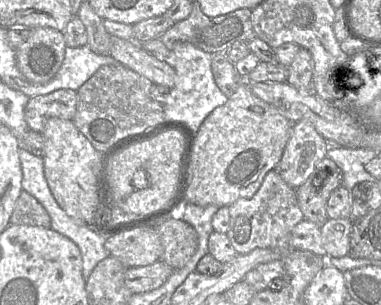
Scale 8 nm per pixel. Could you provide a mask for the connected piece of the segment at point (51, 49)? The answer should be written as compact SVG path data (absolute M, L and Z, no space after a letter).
M34 27L27 41L16 50L17 66L34 83L50 81L59 71L65 56L64 34L50 27Z

